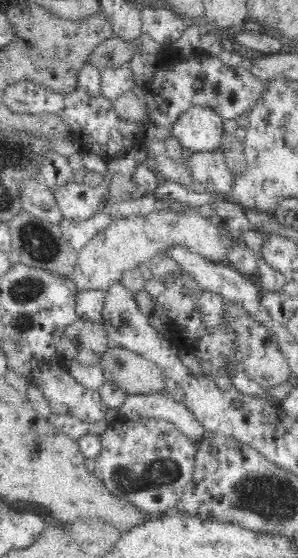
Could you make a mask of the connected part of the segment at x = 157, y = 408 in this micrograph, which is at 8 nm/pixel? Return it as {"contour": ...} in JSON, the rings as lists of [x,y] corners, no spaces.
{"contour":[[[173,388],[162,395],[154,392],[128,395],[118,416],[130,420],[143,416],[168,420],[180,432],[196,437],[196,439],[200,439],[206,434],[192,411],[188,410],[182,401],[177,398],[177,393]]]}

